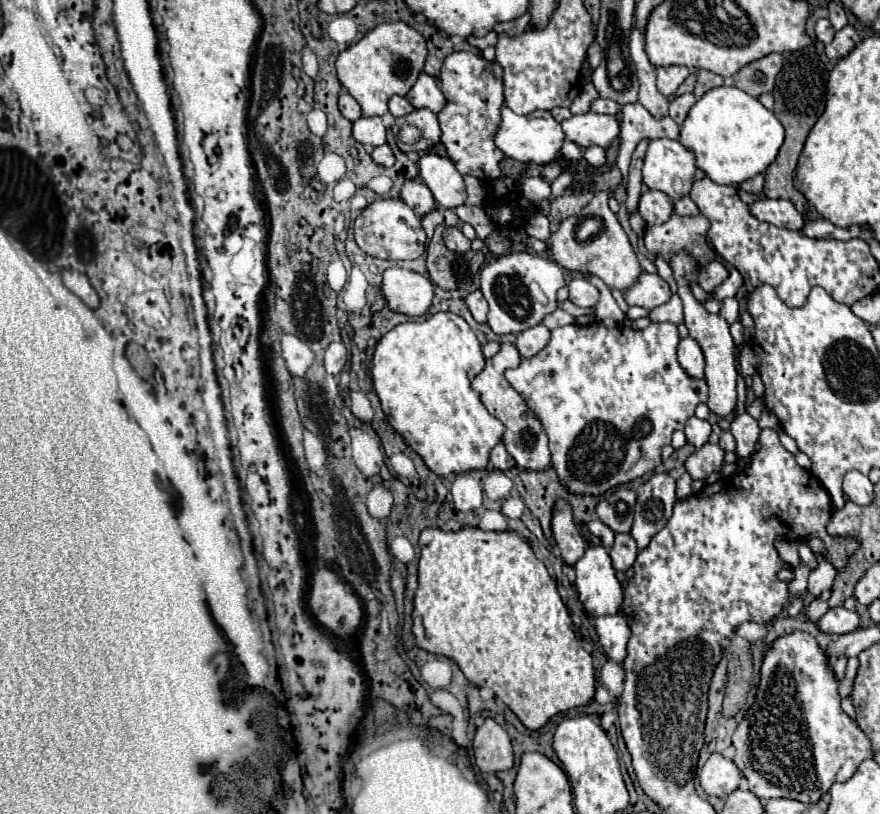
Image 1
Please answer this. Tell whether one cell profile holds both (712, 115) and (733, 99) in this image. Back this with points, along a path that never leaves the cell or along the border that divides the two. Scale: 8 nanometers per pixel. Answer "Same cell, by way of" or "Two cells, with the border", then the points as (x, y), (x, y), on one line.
Same cell, by way of (725, 107)

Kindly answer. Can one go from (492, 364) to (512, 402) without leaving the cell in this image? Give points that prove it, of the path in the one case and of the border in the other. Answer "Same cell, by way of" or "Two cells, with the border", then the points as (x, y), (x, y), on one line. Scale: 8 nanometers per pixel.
Same cell, by way of (489, 365), (494, 385)

